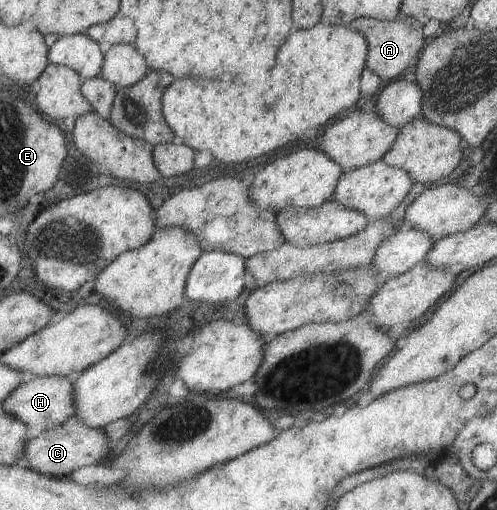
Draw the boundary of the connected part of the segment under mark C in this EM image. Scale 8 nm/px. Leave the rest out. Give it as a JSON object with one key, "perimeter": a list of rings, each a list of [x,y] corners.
{"perimeter":[[[70,415],[53,429],[44,430],[36,437],[28,438],[23,446],[21,465],[38,474],[53,477],[68,477],[81,466],[104,461],[110,442],[101,429],[90,429],[74,415]]]}

